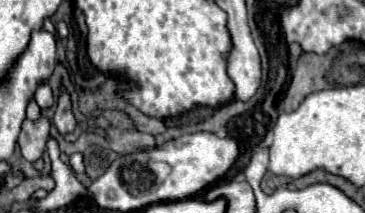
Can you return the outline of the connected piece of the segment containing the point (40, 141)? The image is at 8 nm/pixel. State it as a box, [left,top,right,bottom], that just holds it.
[18,117,50,163]

